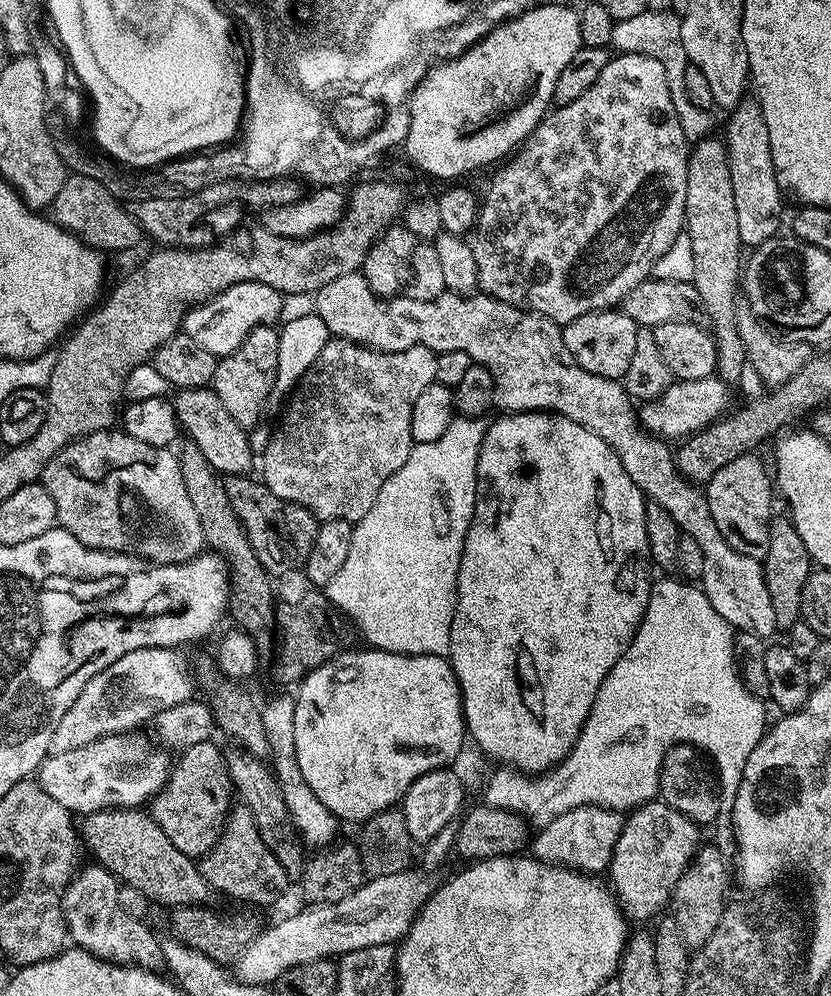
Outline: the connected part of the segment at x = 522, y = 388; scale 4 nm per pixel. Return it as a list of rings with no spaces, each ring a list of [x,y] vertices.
[[[360,272],[342,274],[342,278],[326,282],[326,286],[316,291],[314,300],[315,315],[326,322],[333,337],[352,340],[356,344],[367,344],[380,352],[401,352],[415,344],[424,344],[437,354],[446,350],[462,350],[470,354],[472,363],[490,370],[496,383],[497,409],[504,412],[554,411],[598,434],[598,438],[602,438],[616,451],[626,474],[634,478],[645,497],[658,502],[666,510],[666,514],[674,518],[681,533],[698,542],[702,550],[702,574],[698,577],[698,584],[703,588],[706,598],[710,598],[710,606],[714,606],[714,610],[718,610],[718,614],[722,614],[722,618],[736,632],[749,632],[761,638],[777,635],[774,605],[770,603],[770,590],[766,590],[763,563],[746,554],[738,554],[738,550],[734,550],[734,546],[730,546],[730,542],[722,538],[722,530],[718,530],[718,526],[714,524],[714,514],[710,514],[707,495],[695,483],[681,475],[673,449],[663,439],[653,436],[642,427],[634,402],[620,380],[590,374],[574,362],[573,356],[566,350],[561,325],[554,323],[548,316],[522,311],[521,308],[483,294],[472,294],[465,298],[445,290],[437,300],[419,300],[407,294],[387,300],[376,295],[376,291],[368,284],[368,279]]]

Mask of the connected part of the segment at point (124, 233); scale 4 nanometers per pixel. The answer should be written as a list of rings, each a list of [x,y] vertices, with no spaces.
[[[69,175],[62,190],[58,190],[58,194],[52,199],[50,216],[61,228],[68,229],[91,248],[105,253],[124,252],[142,240],[140,226],[132,217],[131,211],[121,201],[114,199],[106,186],[94,182],[94,178]]]

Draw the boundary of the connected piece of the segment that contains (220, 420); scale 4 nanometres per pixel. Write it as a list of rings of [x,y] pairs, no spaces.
[[[182,388],[175,393],[174,403],[176,406],[176,419],[179,427],[184,428],[187,439],[193,440],[202,450],[206,462],[218,474],[225,477],[238,476],[249,471],[248,467],[252,464],[253,449],[250,447],[249,433],[234,418],[230,418],[230,413],[226,411],[226,406],[222,406],[222,398],[207,388]]]

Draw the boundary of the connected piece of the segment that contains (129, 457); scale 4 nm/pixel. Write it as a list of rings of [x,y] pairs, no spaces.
[[[122,430],[91,432],[89,436],[73,440],[61,452],[54,454],[54,458],[50,458],[50,462],[44,467],[42,483],[50,498],[54,498],[59,527],[74,534],[74,538],[78,538],[78,542],[82,542],[87,548],[97,548],[103,552],[125,552],[131,556],[141,556],[144,560],[153,560],[155,564],[181,564],[192,559],[205,547],[202,522],[198,522],[198,510],[194,510],[194,502],[190,502],[190,497],[186,494],[186,482],[182,482],[182,470],[176,461],[176,452],[168,448],[146,446],[146,442],[138,442],[138,438],[130,438]]]

